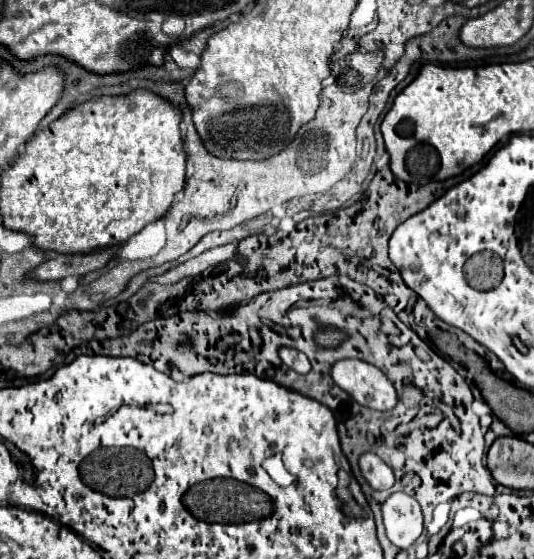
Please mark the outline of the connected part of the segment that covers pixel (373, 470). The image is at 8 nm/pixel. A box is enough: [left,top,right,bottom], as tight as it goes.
[358,453,394,491]

